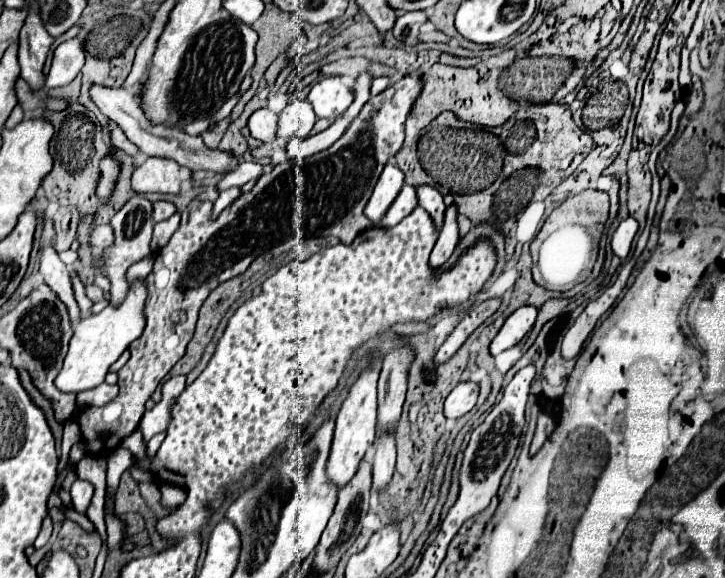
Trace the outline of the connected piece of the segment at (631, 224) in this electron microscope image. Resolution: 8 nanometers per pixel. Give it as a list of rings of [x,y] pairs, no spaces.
[[[628,217],[620,223],[620,227],[616,229],[616,233],[612,235],[612,251],[624,261],[630,253],[632,247],[632,239],[638,231],[638,221],[634,217]]]

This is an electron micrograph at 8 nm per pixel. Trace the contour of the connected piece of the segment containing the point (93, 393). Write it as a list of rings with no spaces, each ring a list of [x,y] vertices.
[[[102,383],[98,385],[96,389],[90,389],[90,391],[84,391],[84,393],[78,393],[78,403],[88,403],[88,406],[102,407],[106,403],[110,403],[118,393],[118,385],[108,385],[108,383]]]

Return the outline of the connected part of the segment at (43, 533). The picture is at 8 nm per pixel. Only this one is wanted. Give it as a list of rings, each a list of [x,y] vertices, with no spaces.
[[[50,516],[45,517],[44,521],[42,522],[42,529],[36,538],[36,541],[33,543],[33,546],[38,549],[42,545],[46,544],[49,540],[53,531],[53,521]]]

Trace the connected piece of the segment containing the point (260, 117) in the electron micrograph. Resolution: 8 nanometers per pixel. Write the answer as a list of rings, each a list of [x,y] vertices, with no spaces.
[[[258,109],[252,113],[252,117],[248,121],[248,129],[250,129],[252,137],[256,137],[260,141],[274,141],[276,139],[276,121],[278,121],[278,113],[274,113],[270,109]]]

